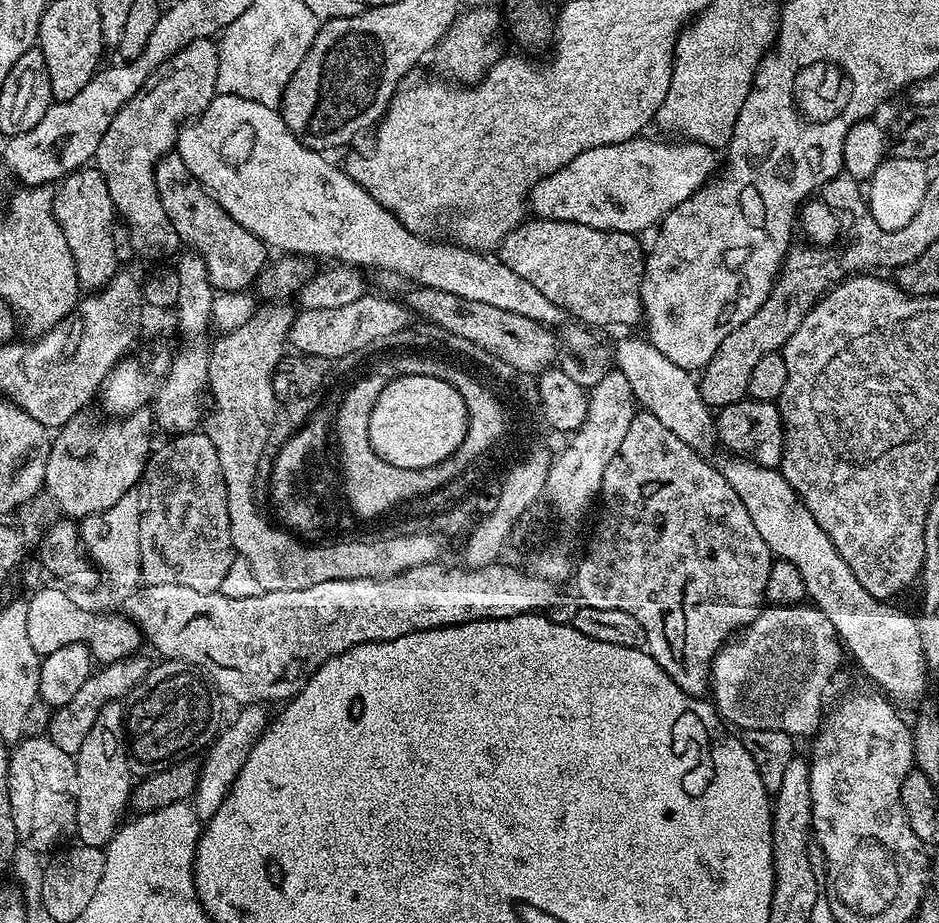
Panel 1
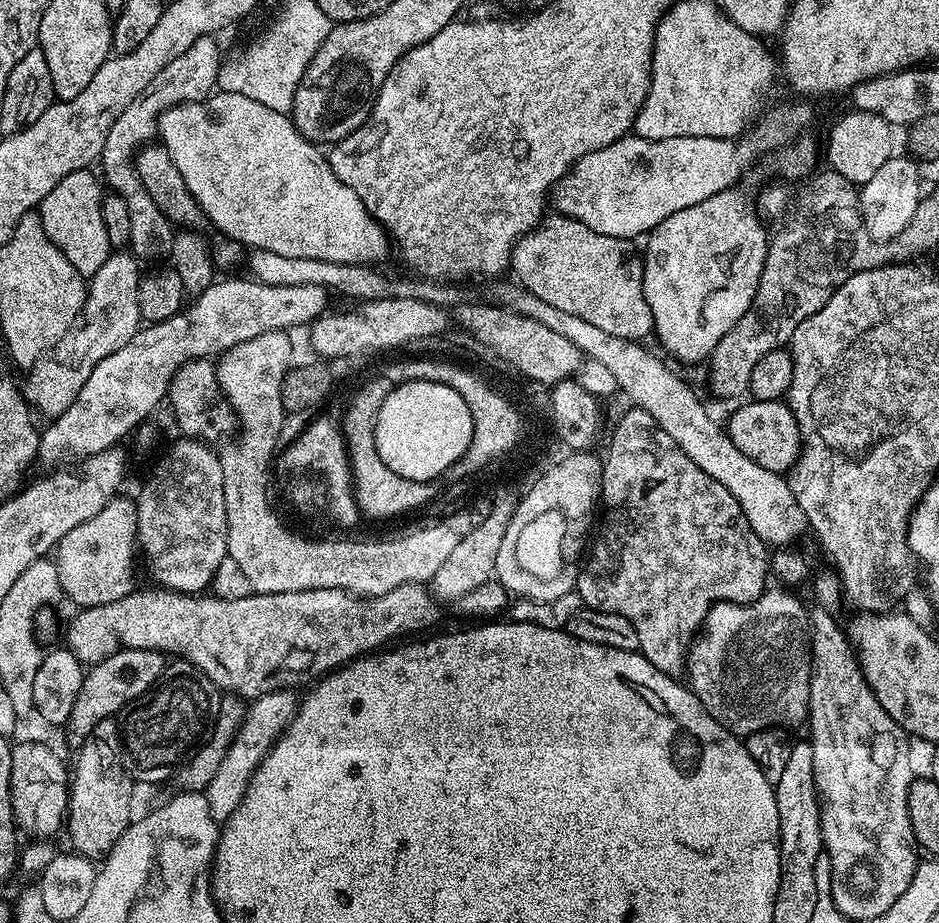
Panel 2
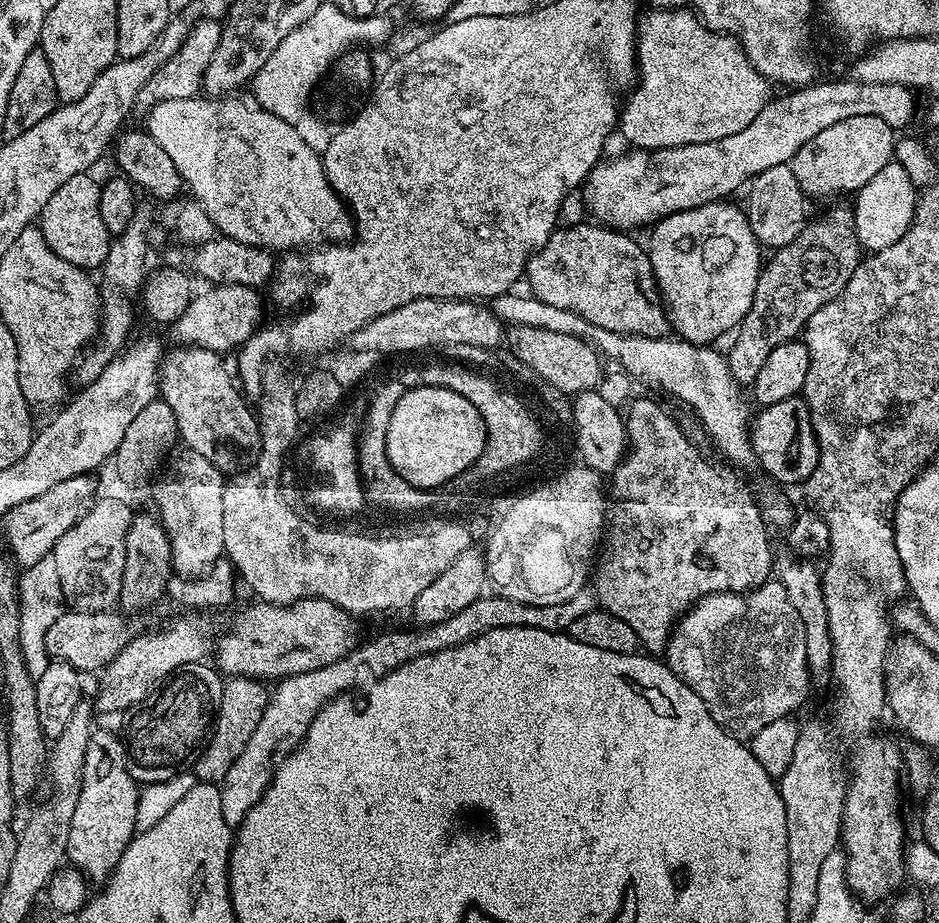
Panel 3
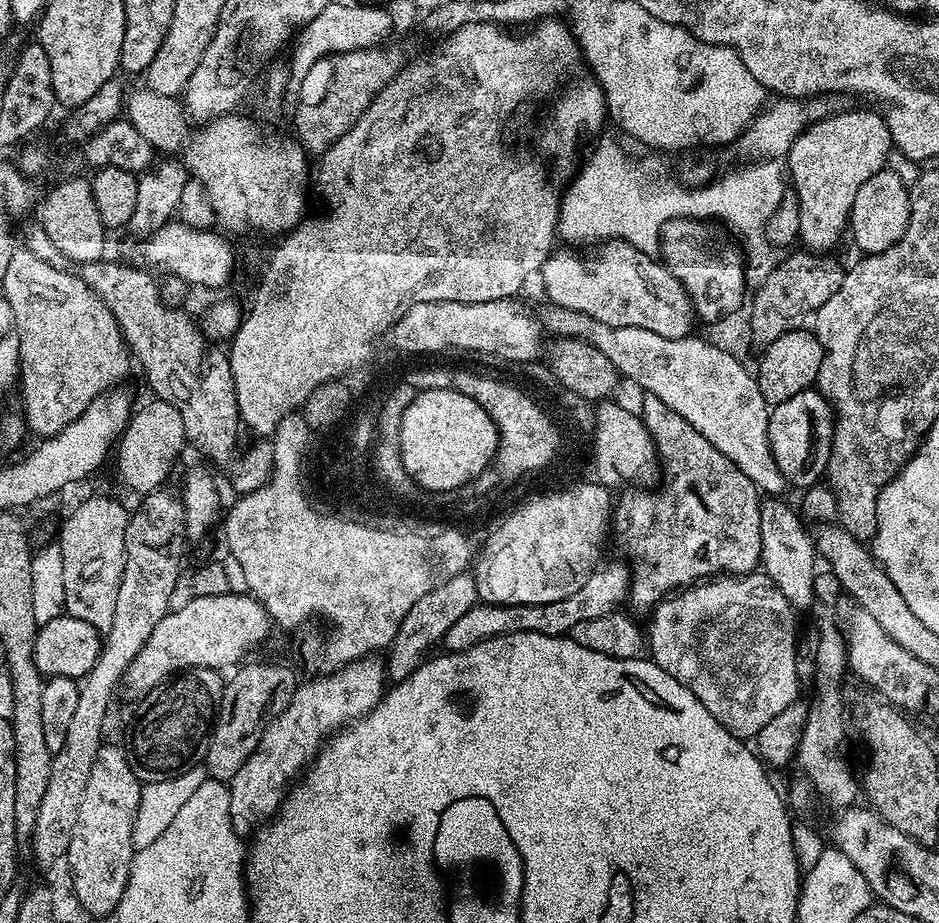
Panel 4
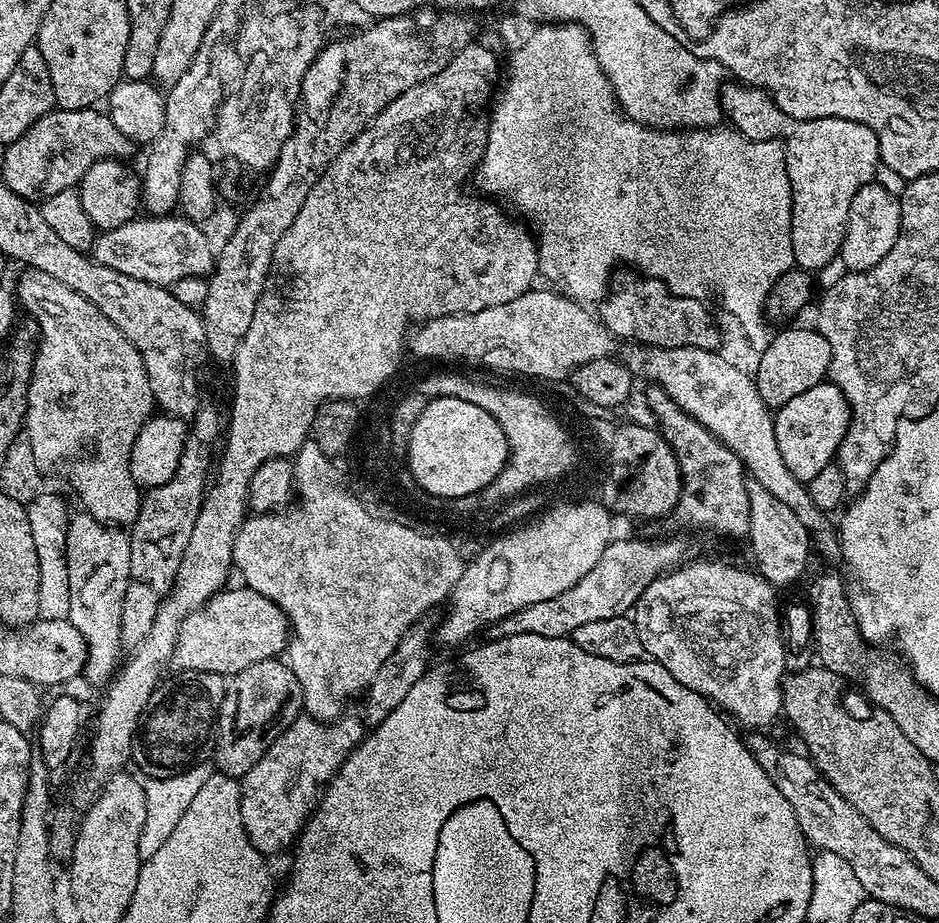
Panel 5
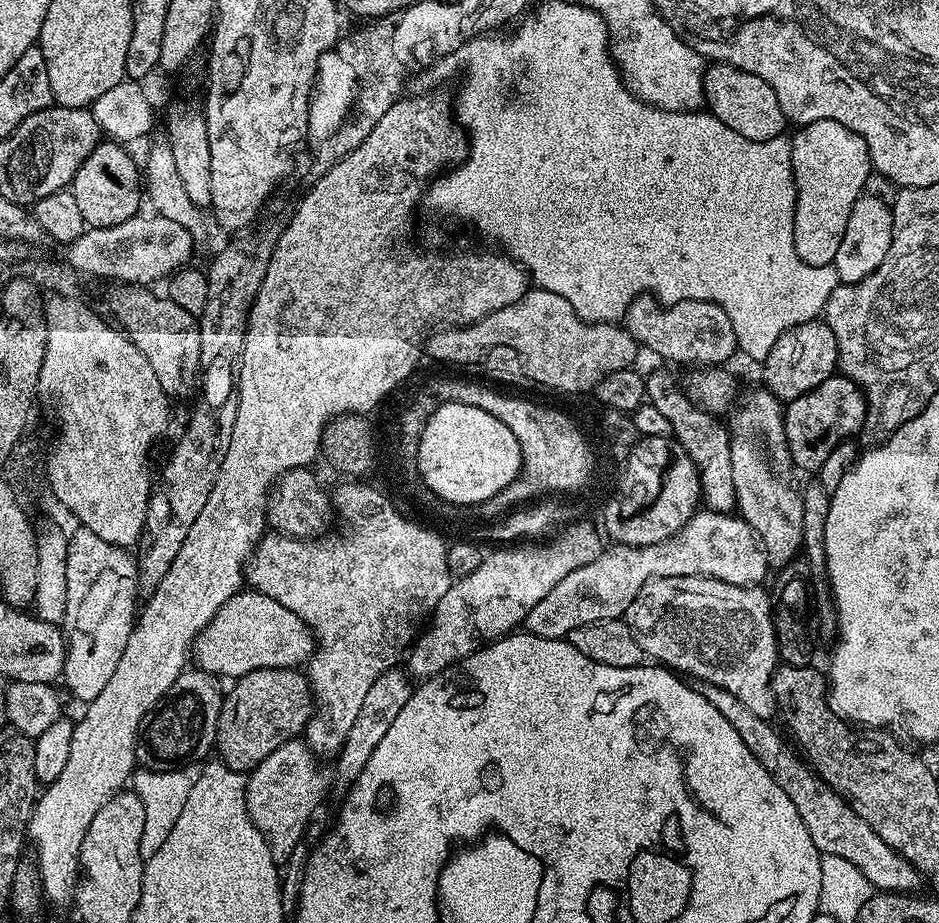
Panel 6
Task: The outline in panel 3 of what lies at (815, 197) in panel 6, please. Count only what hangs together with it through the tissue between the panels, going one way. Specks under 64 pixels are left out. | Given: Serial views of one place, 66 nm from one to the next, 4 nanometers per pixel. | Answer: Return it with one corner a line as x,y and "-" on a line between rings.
846,118
804,143
793,158
791,167
807,197
826,198
844,192
854,194
883,166
893,161
895,141
895,129
882,118

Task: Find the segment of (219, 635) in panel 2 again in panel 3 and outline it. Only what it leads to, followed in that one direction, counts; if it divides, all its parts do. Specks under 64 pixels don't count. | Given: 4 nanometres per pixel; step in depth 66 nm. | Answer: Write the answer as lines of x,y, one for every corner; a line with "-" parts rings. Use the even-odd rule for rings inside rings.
320,596
293,604
256,602
253,605
233,622
232,629
221,640
219,637
215,663
229,677
248,676
261,682
279,682
287,676
306,674
346,658
361,639
357,617
-
65,610
58,622
48,629
45,648
52,660
65,660
81,674
99,673
108,667
110,661
127,646
134,636
134,630
123,620
119,611
74,612

